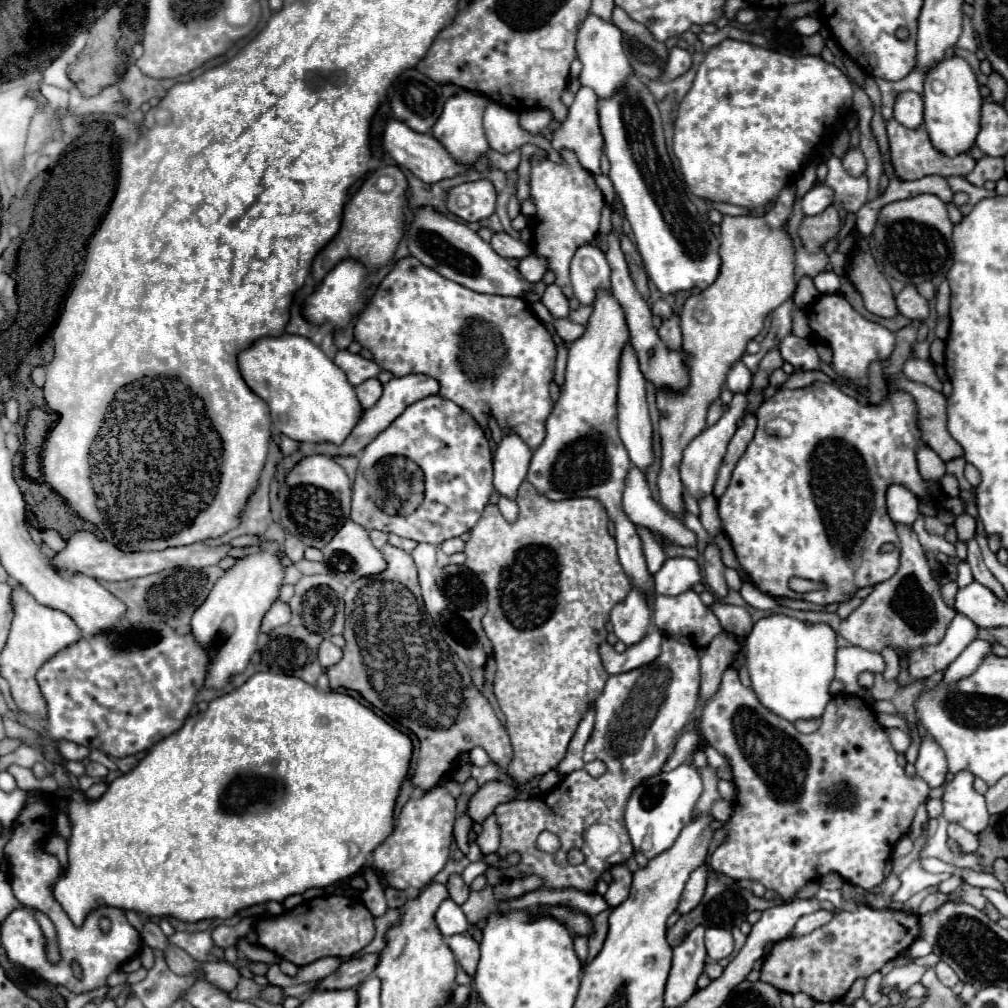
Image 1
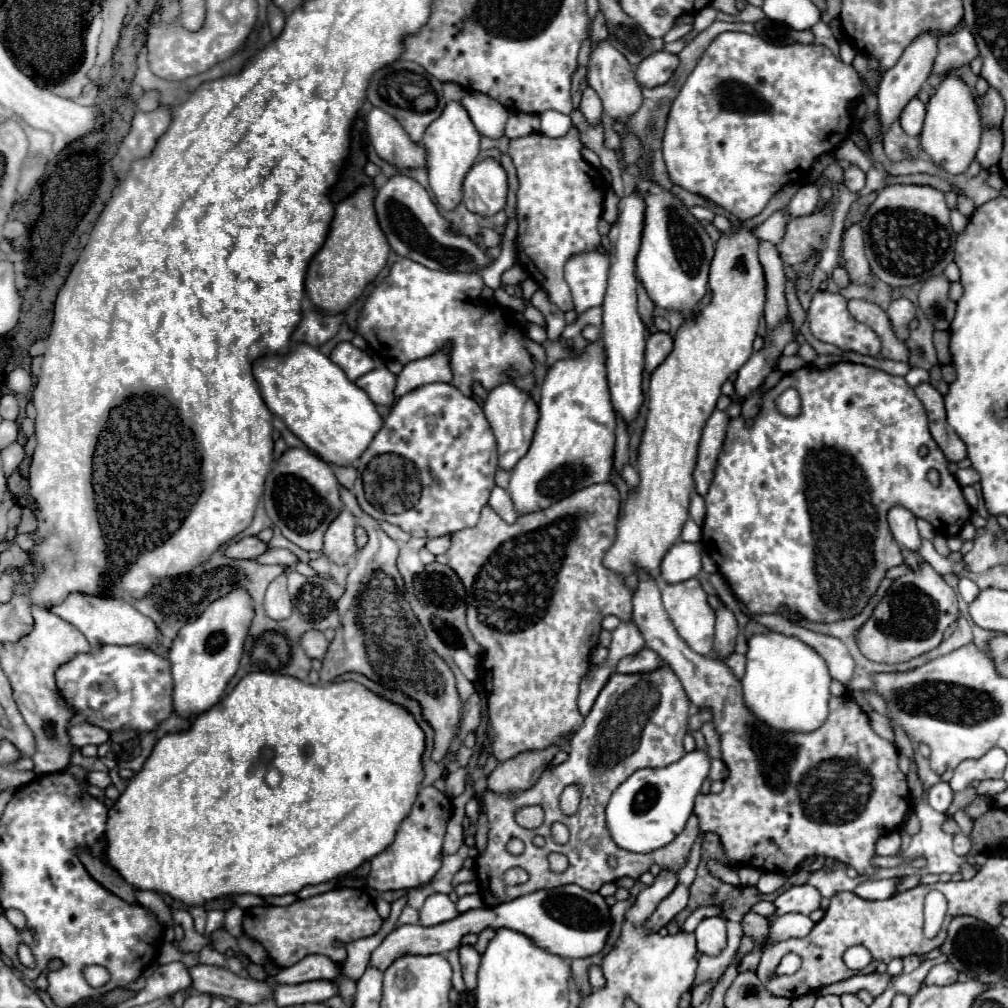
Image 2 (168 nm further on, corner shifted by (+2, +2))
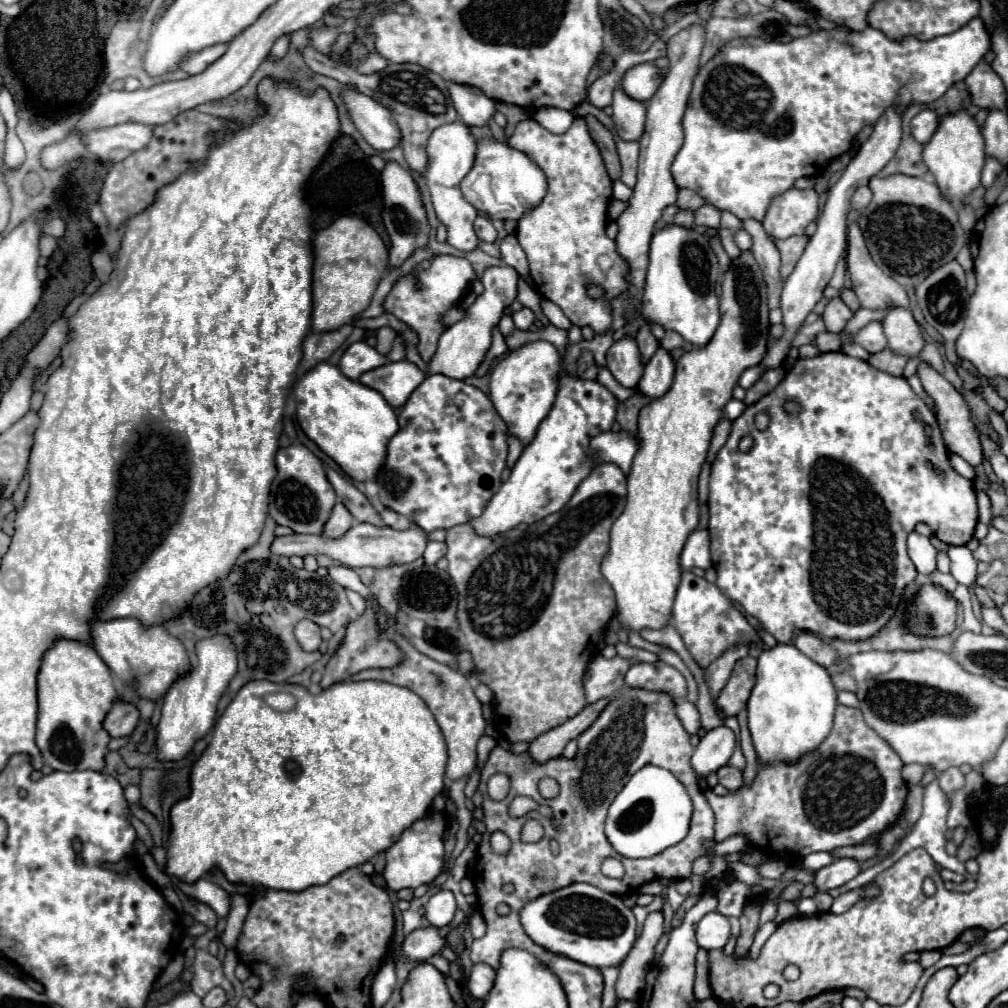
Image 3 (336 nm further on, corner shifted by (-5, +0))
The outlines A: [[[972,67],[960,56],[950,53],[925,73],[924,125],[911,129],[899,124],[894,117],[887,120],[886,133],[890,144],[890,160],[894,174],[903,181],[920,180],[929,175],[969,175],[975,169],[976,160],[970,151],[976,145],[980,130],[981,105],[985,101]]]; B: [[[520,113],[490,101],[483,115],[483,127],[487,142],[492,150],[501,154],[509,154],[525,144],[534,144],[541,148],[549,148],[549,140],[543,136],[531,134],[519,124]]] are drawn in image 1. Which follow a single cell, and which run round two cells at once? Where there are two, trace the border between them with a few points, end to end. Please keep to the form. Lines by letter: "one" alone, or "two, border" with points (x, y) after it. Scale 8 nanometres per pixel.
A: two, border (924, 125), (930, 142), (941, 151), (948, 155), (955, 155), (963, 151), (969, 153)
B: one

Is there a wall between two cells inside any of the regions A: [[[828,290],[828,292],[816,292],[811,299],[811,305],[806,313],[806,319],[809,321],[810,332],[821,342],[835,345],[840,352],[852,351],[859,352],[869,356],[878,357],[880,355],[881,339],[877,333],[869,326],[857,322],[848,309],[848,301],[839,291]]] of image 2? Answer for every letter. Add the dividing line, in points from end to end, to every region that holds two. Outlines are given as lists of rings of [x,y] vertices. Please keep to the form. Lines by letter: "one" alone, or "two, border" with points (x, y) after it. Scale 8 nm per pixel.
A: one

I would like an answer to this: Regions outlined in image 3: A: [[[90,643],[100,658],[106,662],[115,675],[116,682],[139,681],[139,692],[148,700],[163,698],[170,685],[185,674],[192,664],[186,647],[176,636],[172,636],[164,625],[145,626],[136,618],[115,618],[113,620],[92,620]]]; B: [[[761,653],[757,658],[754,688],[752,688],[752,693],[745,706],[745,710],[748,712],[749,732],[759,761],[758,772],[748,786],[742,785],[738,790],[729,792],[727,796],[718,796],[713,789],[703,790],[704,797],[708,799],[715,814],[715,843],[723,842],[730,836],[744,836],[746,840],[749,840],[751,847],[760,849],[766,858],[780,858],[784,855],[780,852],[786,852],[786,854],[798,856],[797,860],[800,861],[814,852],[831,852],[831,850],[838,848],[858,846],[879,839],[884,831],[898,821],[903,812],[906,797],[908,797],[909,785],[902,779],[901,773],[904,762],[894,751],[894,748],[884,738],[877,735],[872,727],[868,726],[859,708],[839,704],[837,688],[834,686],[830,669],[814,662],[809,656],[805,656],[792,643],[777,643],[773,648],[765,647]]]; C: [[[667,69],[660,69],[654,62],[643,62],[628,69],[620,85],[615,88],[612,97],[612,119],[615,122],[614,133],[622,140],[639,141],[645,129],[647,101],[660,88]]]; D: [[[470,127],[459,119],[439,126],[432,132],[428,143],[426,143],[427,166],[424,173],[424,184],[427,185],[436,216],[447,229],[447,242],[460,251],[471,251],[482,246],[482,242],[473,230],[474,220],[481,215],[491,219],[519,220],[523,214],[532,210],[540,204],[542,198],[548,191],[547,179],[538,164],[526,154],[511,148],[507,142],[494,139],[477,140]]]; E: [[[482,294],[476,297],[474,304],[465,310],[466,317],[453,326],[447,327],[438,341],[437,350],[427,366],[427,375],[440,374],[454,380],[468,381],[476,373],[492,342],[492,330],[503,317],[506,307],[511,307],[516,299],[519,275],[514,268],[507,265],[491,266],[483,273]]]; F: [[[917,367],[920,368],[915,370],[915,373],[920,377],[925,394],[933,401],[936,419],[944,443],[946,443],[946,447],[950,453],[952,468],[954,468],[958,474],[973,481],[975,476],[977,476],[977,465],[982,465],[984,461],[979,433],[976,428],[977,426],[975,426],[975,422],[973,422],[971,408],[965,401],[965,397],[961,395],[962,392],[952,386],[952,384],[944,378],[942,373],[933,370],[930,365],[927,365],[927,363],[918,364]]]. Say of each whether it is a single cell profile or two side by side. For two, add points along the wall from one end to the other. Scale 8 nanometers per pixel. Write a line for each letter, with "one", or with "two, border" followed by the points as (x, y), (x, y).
A: one
B: two, border (839, 704), (834, 710), (830, 731), (814, 749), (803, 753), (794, 761), (759, 763)
C: two, border (620, 84), (633, 98), (645, 102)
D: two, border (478, 140), (476, 142), (474, 161), (461, 180), (460, 188), (463, 197), (479, 213)
E: one
F: two, border (950, 453), (959, 455), (975, 468)

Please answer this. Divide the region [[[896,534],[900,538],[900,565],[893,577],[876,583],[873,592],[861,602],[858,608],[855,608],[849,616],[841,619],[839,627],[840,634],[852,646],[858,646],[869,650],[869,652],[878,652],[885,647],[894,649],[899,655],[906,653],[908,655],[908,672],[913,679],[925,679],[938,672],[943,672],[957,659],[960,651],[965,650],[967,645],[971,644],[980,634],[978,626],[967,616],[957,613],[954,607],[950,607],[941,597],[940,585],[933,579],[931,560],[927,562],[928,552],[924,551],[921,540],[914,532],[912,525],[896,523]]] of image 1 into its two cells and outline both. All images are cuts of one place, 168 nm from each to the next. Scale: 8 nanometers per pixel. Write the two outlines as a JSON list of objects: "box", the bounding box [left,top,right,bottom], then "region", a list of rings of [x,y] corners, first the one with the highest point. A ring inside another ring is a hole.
[{"box":[838,523,958,655],"region":[[[896,523],[896,534],[900,538],[900,565],[897,572],[884,582],[877,582],[873,592],[861,602],[861,605],[855,608],[847,618],[841,619],[838,634],[850,645],[864,648],[869,652],[881,653],[885,647],[890,647],[902,655],[915,648],[939,643],[945,637],[949,624],[958,613],[941,597],[940,585],[933,579],[931,560],[927,562],[925,558],[928,552],[924,551],[921,540],[918,539],[912,525]]]},{"box":[907,613,979,680],"region":[[[958,613],[939,643],[915,648],[907,653],[908,672],[913,679],[920,680],[943,672],[979,634],[978,626],[967,616]]]}]

